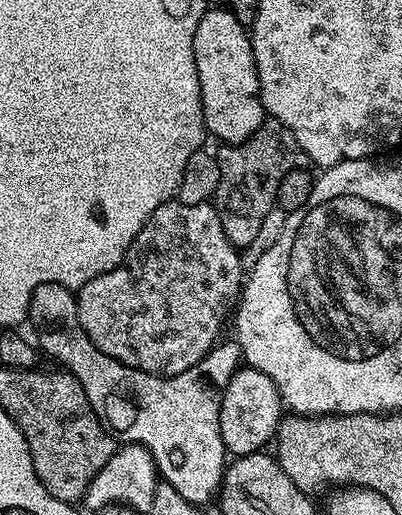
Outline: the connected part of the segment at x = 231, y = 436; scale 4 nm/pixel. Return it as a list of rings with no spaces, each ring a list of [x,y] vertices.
[[[244,365],[241,371],[227,376],[220,397],[220,432],[229,456],[255,455],[273,442],[282,420],[282,400],[276,383],[266,373]]]

